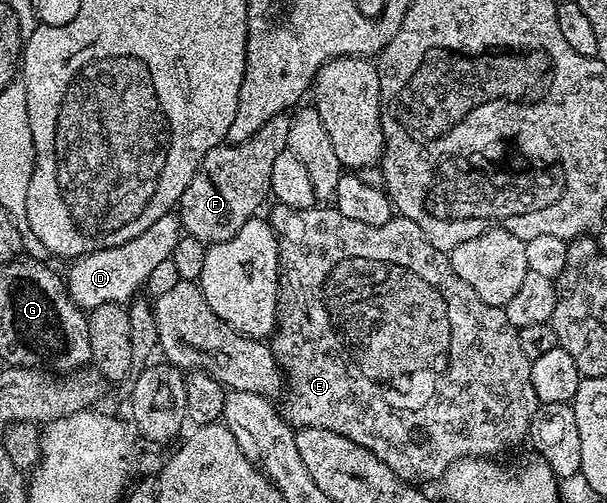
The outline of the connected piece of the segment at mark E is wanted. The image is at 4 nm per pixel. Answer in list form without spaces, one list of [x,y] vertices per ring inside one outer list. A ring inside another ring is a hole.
[[[276,204],[273,209],[270,223],[280,247],[280,307],[276,309],[276,331],[270,337],[270,347],[287,380],[288,401],[282,404],[285,424],[291,424],[296,430],[334,430],[334,434],[342,434],[342,438],[350,438],[350,442],[358,442],[358,446],[370,450],[374,458],[394,470],[399,480],[409,482],[439,481],[444,471],[462,458],[496,458],[499,452],[525,443],[538,401],[534,382],[530,382],[532,361],[522,354],[522,346],[518,346],[518,329],[506,318],[503,308],[482,302],[482,298],[454,274],[451,259],[437,250],[414,222],[396,214],[382,226],[366,226],[366,222],[354,222],[354,218],[346,218],[346,214],[328,206],[294,210],[285,204]]]

